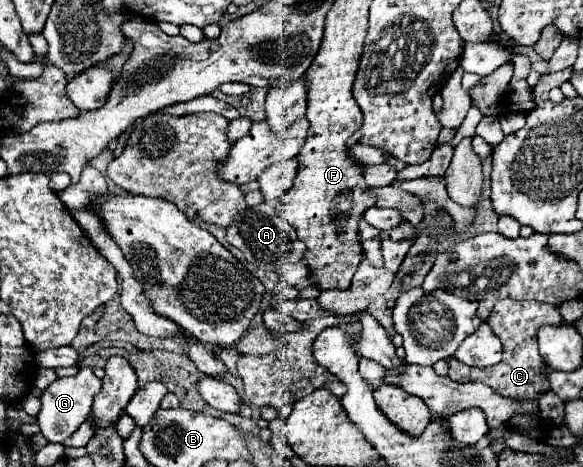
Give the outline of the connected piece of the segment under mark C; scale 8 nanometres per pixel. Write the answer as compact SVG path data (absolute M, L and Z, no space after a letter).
M503 299L497 301L487 325L491 327L491 331L501 339L503 343L503 359L495 365L495 367L487 367L487 369L471 369L471 371L463 371L461 363L457 359L449 359L449 371L453 375L453 379L457 381L457 377L469 377L469 381L483 381L487 383L493 391L497 391L503 397L515 397L515 399L537 399L543 391L549 389L549 381L547 377L541 373L543 371L543 359L537 351L537 331L543 323L549 325L559 325L561 323L561 315L557 307L549 307L547 303L537 303L537 301L513 301L513 299Z

